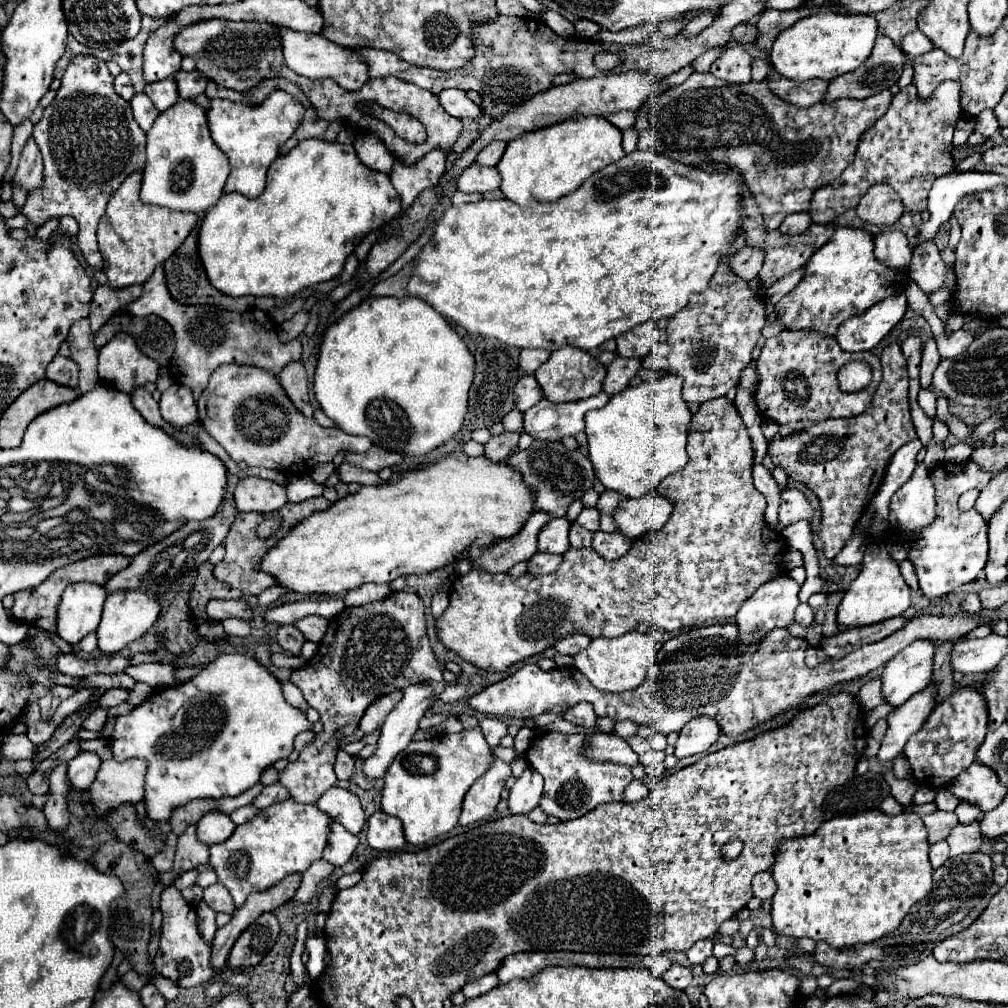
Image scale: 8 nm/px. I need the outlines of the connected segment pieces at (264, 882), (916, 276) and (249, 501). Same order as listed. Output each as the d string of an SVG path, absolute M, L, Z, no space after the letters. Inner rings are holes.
M286 799L260 811L252 821L238 825L226 843L210 845L210 863L220 883L230 891L236 909L258 891L278 885L284 877L304 873L314 861L322 859L322 851L332 833L332 819L316 805L300 805Z
M926 239L914 249L914 259L910 265L910 277L928 295L932 291L940 289L940 285L948 285L950 291L954 291L954 287L956 287L954 271L944 265L934 239Z
M244 477L238 481L234 489L234 501L238 511L256 511L256 513L276 513L288 503L286 487L260 479L260 477Z

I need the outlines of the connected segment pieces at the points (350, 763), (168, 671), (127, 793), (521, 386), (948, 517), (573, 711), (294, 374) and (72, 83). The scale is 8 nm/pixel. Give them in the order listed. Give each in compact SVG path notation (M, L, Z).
M338 751L338 757L336 757L336 775L340 779L350 779L352 773L354 773L354 767L356 767L356 757L344 753L344 751Z
M142 663L136 667L126 669L128 675L132 675L136 681L148 683L154 689L164 689L164 687L174 687L180 681L176 679L176 667L170 663Z
M142 759L104 761L94 783L88 787L90 801L98 813L118 807L120 803L138 803L144 799L144 775L148 763Z
M532 375L528 377L522 377L518 383L516 383L516 389L514 389L514 397L516 397L516 407L520 411L526 411L530 409L532 405L536 405L544 393L540 389L540 385L536 383L536 379Z
M974 461L966 463L942 463L930 471L930 479L936 487L936 523L922 531L920 539L912 543L908 559L914 561L920 589L928 599L938 599L954 591L956 587L972 581L986 565L988 557L988 525L976 509L960 511L958 497L968 489L984 489L990 483L990 475L980 471Z
M578 703L574 707L570 707L566 713L564 713L564 719L574 723L574 725L580 725L580 727L594 727L596 725L596 713L592 709L590 703Z
M300 361L288 363L280 373L278 381L286 393L286 397L292 401L292 405L306 417L312 417L312 405L308 397L308 377L306 369Z
M76 55L70 61L70 65L64 71L62 85L56 91L56 99L44 109L42 119L34 125L34 139L44 157L44 185L40 189L36 189L34 193L28 193L28 199L22 209L22 213L38 227L44 221L48 221L50 217L72 215L80 225L78 245L80 245L86 261L96 269L102 269L102 255L98 251L96 227L98 227L100 217L106 211L106 203L130 173L144 169L144 161L146 161L146 155L144 155L146 133L134 121L130 103L124 101L114 91L112 81L114 81L114 77L108 73L106 63L98 57Z

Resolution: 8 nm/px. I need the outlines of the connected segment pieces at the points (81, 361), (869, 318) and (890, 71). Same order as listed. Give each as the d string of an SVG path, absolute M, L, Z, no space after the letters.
M80 319L70 327L68 333L68 345L70 345L70 357L80 367L80 393L88 393L94 387L100 385L98 377L98 347L94 345L94 333L90 331L88 319Z
M906 293L892 295L838 327L836 341L844 351L870 351L904 317Z
M878 35L876 43L874 43L874 51L866 59L866 63L862 63L856 71L850 71L850 73L844 73L844 75L832 79L830 85L828 85L828 93L826 93L824 101L832 101L832 99L840 99L840 97L866 99L870 95L876 95L876 93L884 91L884 89L890 89L892 85L898 83L898 79L904 71L904 65L906 65L906 53L898 45L894 45L892 39Z

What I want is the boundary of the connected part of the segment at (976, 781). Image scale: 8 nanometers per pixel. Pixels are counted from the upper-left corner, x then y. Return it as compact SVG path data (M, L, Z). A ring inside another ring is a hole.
M972 763L946 787L960 801L976 805L980 811L992 811L1004 799L1004 785L998 783L996 773L980 763Z

